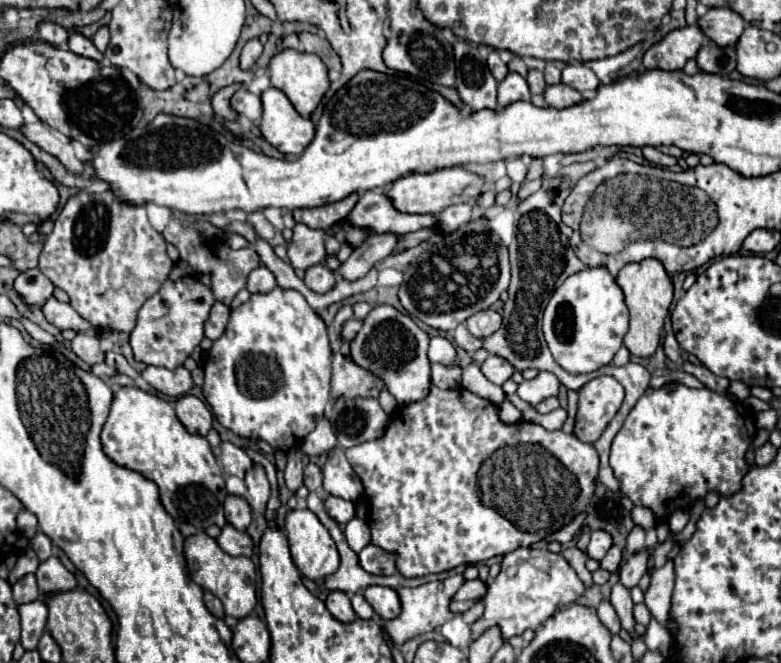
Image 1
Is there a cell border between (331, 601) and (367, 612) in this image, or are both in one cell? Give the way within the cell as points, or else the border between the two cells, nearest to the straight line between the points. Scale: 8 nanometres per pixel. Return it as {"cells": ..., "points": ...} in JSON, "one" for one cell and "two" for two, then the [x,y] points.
{"cells":"two","points":[[350,596],[352,608],[354,609],[354,612],[356,612],[357,617]]}

